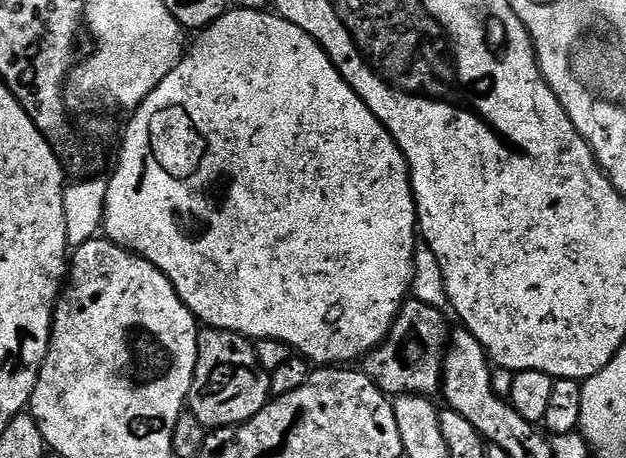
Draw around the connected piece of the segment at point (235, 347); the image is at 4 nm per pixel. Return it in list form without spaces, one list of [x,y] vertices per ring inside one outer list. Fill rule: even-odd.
[[[200,330],[198,340],[198,362],[194,368],[192,391],[188,393],[187,409],[205,428],[238,426],[254,417],[270,401],[270,374],[258,364],[256,347],[242,334],[232,334],[228,330]]]

